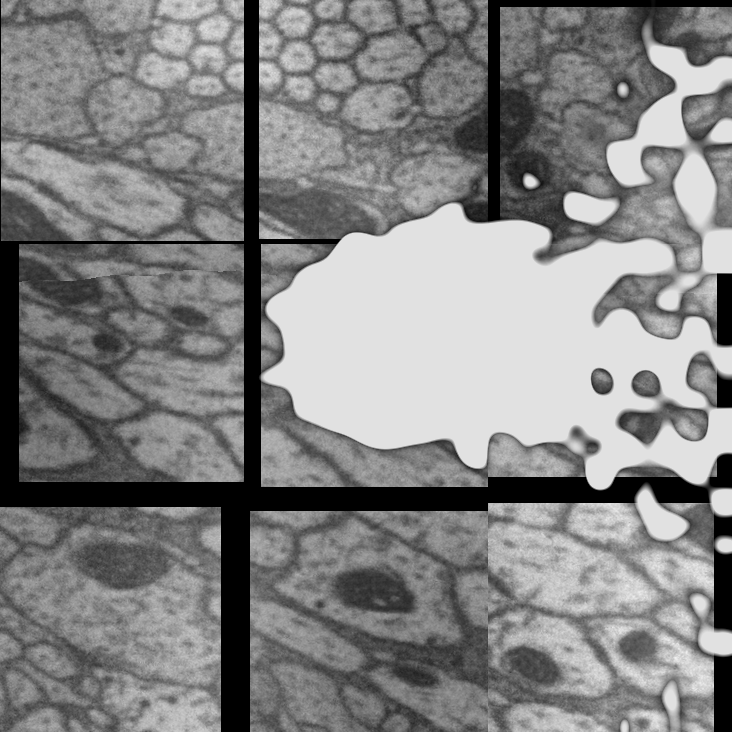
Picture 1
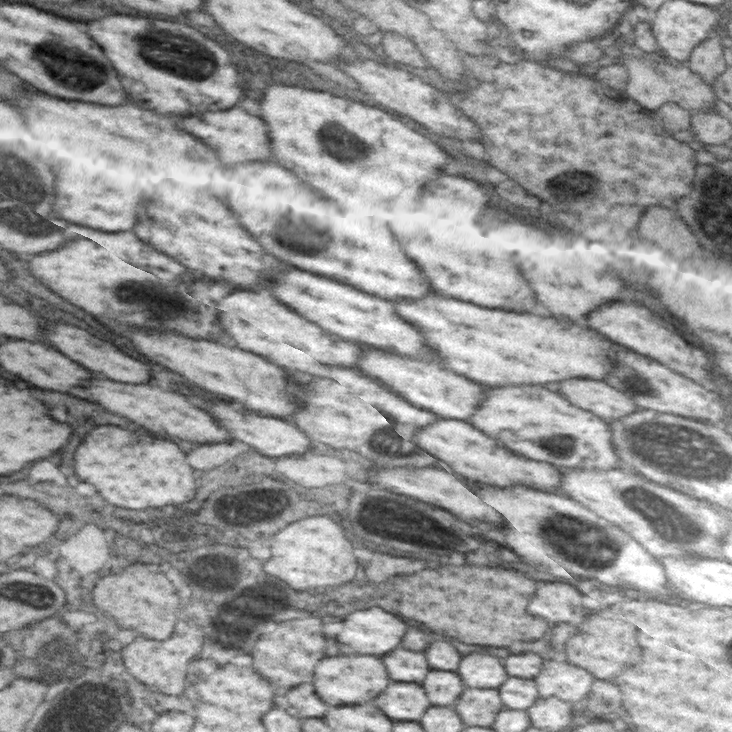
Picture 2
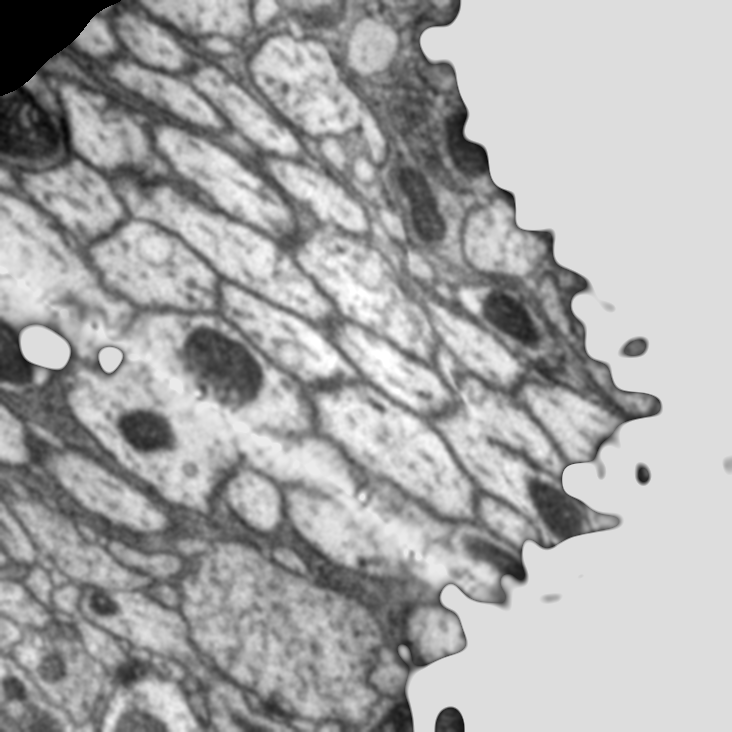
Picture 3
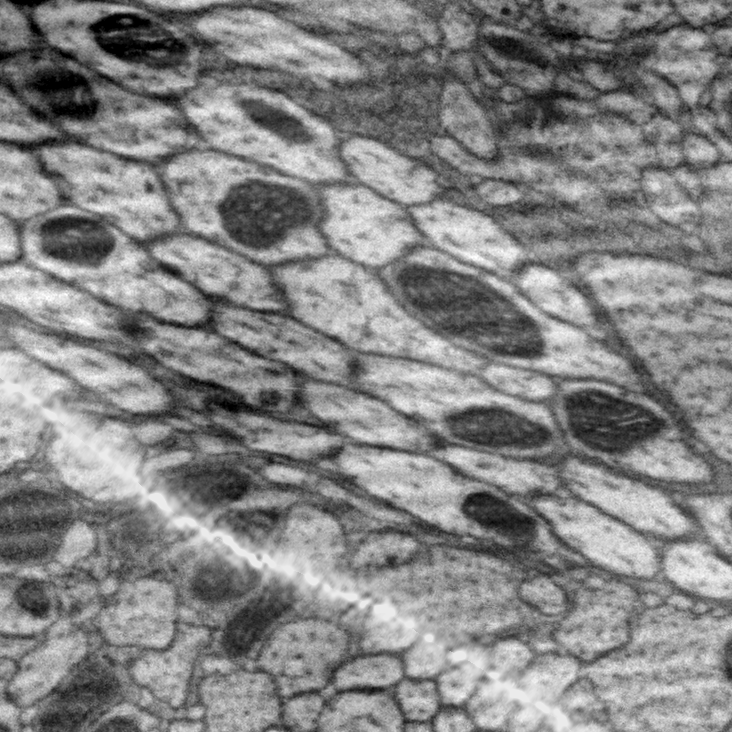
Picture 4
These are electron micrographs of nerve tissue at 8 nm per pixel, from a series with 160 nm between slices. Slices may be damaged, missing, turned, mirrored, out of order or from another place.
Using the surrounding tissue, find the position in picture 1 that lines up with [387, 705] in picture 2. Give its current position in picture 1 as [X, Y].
[343, 34]

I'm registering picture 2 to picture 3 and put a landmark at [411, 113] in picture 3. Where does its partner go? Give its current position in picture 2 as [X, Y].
[163, 546]

